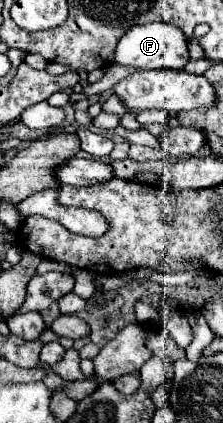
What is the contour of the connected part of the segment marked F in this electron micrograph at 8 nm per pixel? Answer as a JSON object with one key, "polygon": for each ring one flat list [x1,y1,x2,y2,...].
{"polygon":[[145,23,131,27,115,47,113,63,135,67,135,69,183,69,189,61,187,53,187,39,183,31,169,23]]}

